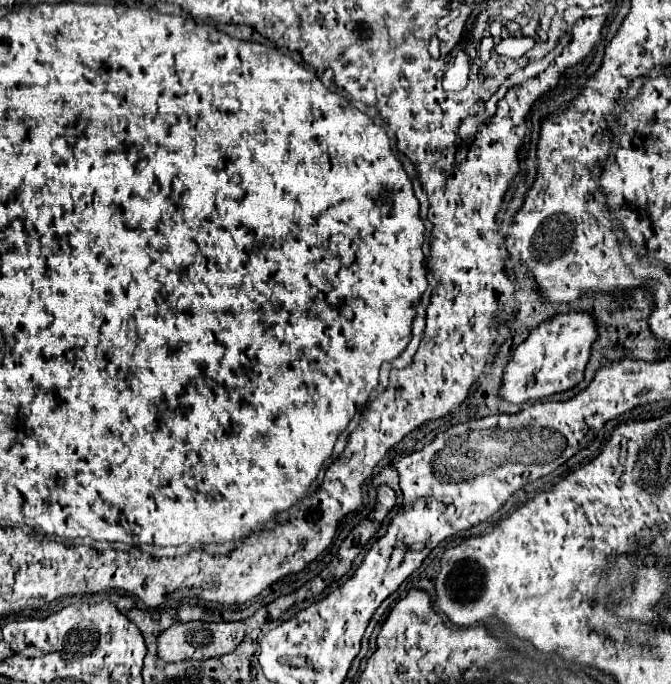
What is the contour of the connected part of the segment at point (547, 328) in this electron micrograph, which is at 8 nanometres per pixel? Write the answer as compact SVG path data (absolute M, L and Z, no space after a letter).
M565 313L539 325L531 335L513 351L513 357L505 365L499 399L509 403L525 403L531 399L545 399L555 393L573 389L583 381L583 371L589 361L591 343L595 341L595 321L587 313Z

